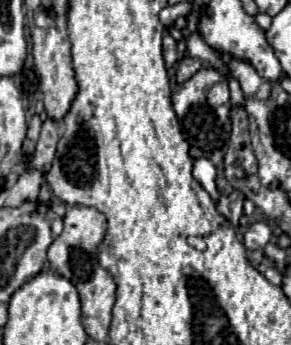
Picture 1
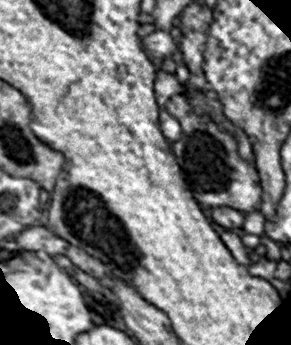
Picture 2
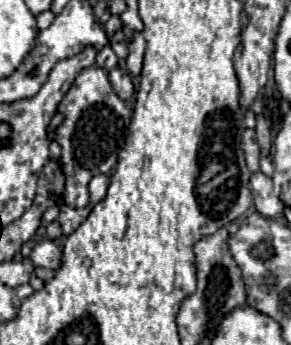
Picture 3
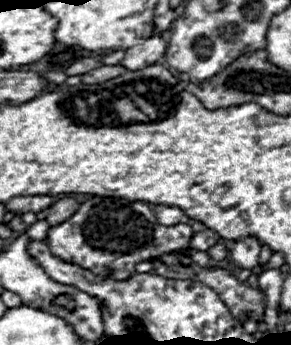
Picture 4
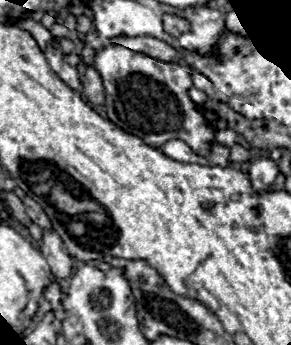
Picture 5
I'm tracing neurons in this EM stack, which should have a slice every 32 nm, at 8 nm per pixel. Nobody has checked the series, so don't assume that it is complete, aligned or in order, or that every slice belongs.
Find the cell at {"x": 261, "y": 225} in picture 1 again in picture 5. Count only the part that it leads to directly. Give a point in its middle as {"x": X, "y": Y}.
{"x": 262, "y": 174}

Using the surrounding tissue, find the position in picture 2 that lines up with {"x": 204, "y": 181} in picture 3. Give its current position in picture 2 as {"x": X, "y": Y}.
{"x": 99, "y": 208}

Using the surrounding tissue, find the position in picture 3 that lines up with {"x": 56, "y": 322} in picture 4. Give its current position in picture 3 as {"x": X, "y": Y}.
{"x": 14, "y": 59}

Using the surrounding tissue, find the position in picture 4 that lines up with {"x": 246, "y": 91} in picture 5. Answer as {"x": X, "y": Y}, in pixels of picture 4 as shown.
{"x": 162, "y": 297}

